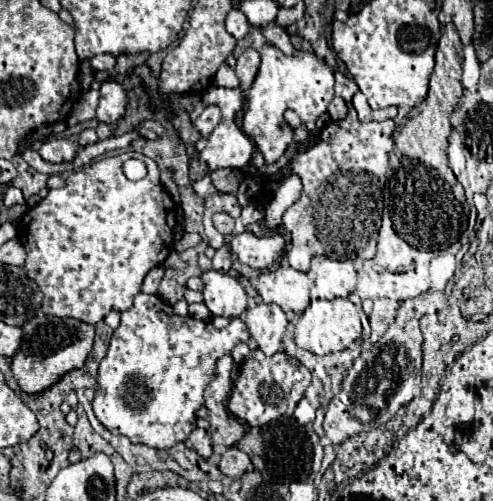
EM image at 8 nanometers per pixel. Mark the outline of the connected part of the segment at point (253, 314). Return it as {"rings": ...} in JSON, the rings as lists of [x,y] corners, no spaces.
{"rings":[[[260,302],[254,308],[248,308],[244,312],[244,324],[248,326],[250,336],[258,342],[258,348],[266,356],[272,356],[280,350],[288,320],[278,304]]]}

